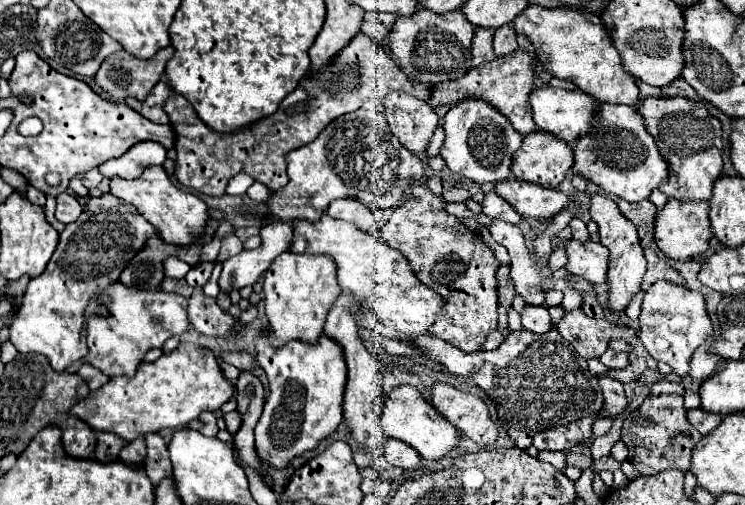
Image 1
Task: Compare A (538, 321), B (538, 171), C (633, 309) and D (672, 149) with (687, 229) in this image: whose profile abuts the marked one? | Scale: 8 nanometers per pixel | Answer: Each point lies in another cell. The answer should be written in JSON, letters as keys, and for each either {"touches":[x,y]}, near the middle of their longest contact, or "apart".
{"A":"apart","B":"apart","C":"apart","D":{"touches":[688,200]}}

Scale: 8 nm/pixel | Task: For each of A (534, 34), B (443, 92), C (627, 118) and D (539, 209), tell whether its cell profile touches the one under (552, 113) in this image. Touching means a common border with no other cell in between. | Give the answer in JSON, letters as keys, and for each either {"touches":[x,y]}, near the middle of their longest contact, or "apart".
{"A":{"touches":[588,94]},"B":{"touches":[530,109]},"C":{"touches":[589,128]},"D":"apart"}

